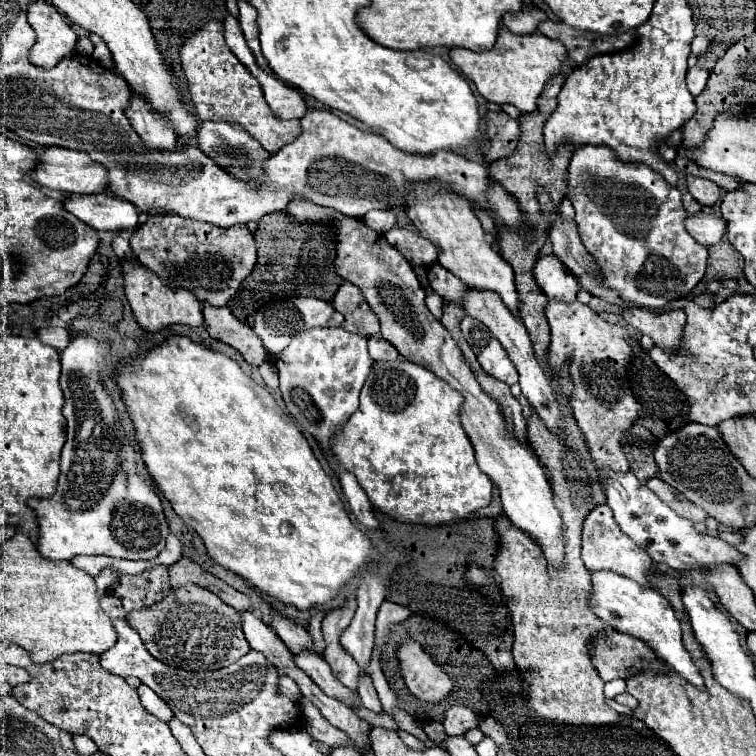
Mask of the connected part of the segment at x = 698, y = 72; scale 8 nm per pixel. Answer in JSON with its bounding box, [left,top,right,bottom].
[687,67,709,97]

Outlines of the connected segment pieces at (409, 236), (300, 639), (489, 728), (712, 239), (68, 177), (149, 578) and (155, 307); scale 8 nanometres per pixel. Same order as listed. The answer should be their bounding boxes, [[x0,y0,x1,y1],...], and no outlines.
[[385,227,437,265],[273,615,319,655],[479,716,509,750],[685,213,727,245],[33,147,109,195],[95,565,171,619],[121,261,203,333]]

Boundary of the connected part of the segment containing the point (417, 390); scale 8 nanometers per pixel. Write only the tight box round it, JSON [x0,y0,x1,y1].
[331,359,493,525]

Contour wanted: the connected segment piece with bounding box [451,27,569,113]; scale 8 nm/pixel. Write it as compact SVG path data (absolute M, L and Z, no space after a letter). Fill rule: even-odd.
M503 27L499 31L497 43L489 51L469 51L469 49L451 49L451 61L463 71L467 79L471 79L477 87L477 91L491 103L505 105L511 103L521 113L531 113L537 109L537 99L543 93L545 85L557 77L565 75L569 61L567 61L567 49L559 41L551 41L549 37L543 37L541 33L535 33L531 37L515 37L507 33Z

